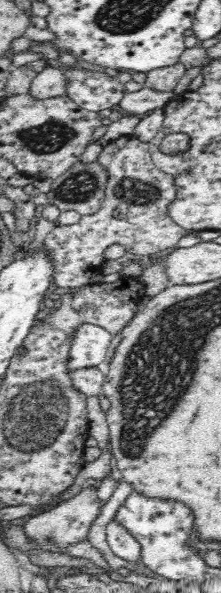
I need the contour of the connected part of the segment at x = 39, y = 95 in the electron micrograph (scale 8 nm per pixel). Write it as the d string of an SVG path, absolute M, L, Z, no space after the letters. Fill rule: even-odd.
M49 64L32 79L29 93L34 95L38 100L67 96L68 86L69 76L65 76L65 72L61 72L58 65Z

